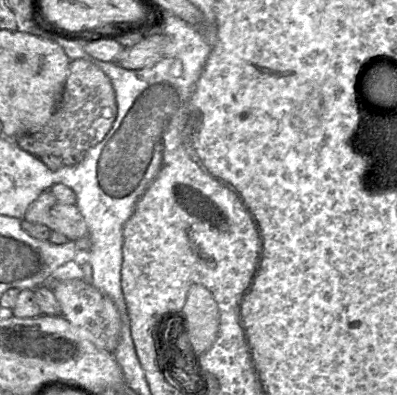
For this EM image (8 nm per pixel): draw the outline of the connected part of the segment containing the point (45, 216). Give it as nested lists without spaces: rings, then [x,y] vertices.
[[[46,190],[27,208],[25,221],[43,224],[51,231],[65,235],[68,241],[88,237],[88,226],[76,204],[66,205]]]

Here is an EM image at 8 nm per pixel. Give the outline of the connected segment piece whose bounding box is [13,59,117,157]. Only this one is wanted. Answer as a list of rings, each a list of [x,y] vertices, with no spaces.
[[[87,59],[71,60],[68,66],[68,76],[65,82],[61,103],[53,113],[47,124],[38,132],[25,134],[15,138],[17,145],[24,151],[40,157],[54,155],[60,157],[64,152],[85,152],[100,143],[110,131],[117,117],[115,92],[108,76]]]

